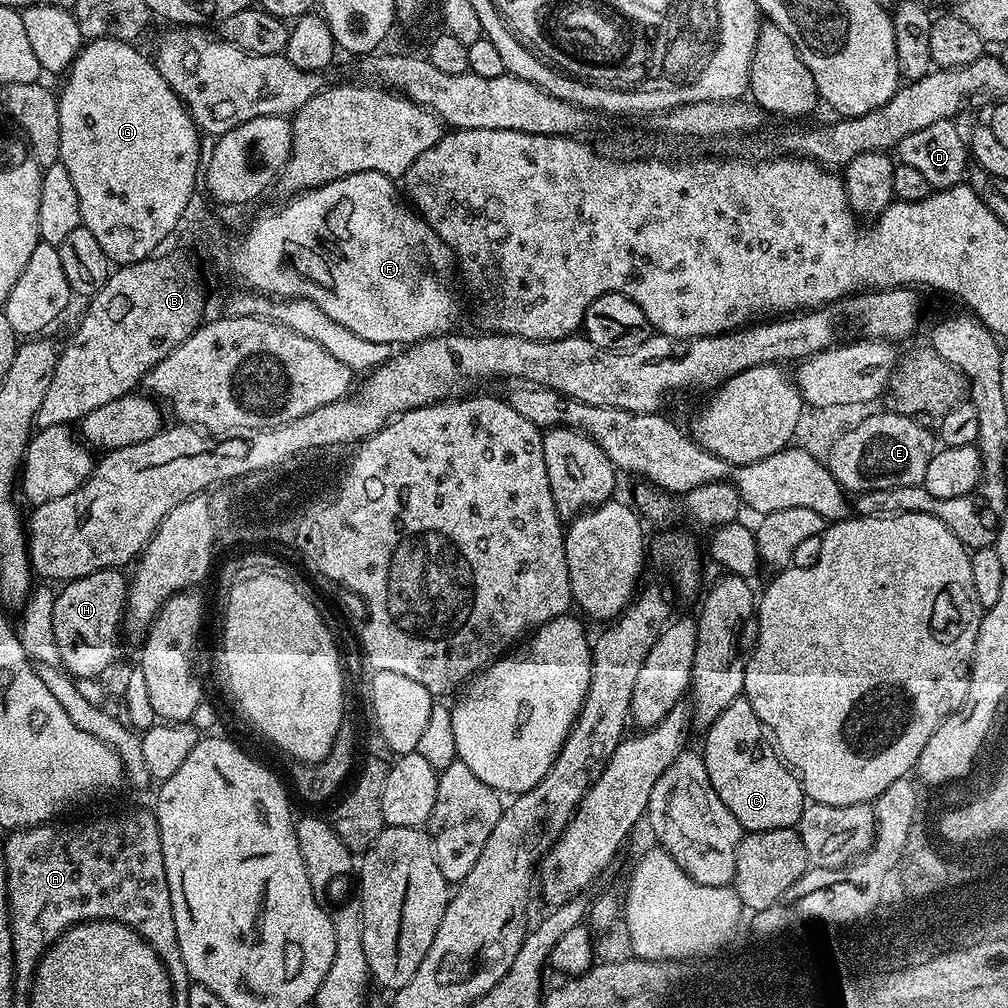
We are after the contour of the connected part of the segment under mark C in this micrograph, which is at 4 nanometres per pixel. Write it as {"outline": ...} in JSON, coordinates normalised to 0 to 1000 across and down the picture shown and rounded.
{"outline":[[[737,692],[724,696],[716,708],[697,727],[698,742],[696,749],[700,768],[704,768],[704,776],[708,784],[712,784],[712,792],[720,796],[724,808],[732,812],[732,815],[742,825],[759,825],[773,821],[785,821],[793,818],[794,809],[800,797],[798,783],[794,781],[793,773],[789,766],[774,753],[763,727],[755,718],[752,708],[748,708],[748,700]]]}

